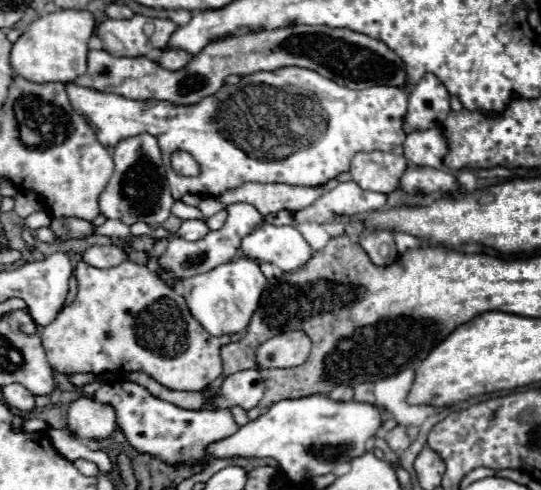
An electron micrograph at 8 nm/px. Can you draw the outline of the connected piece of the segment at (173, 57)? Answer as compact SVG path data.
M162 48L160 50L158 64L162 68L168 68L168 70L180 70L180 68L186 66L188 60L190 60L190 54L184 52L184 50L178 50L178 48Z

